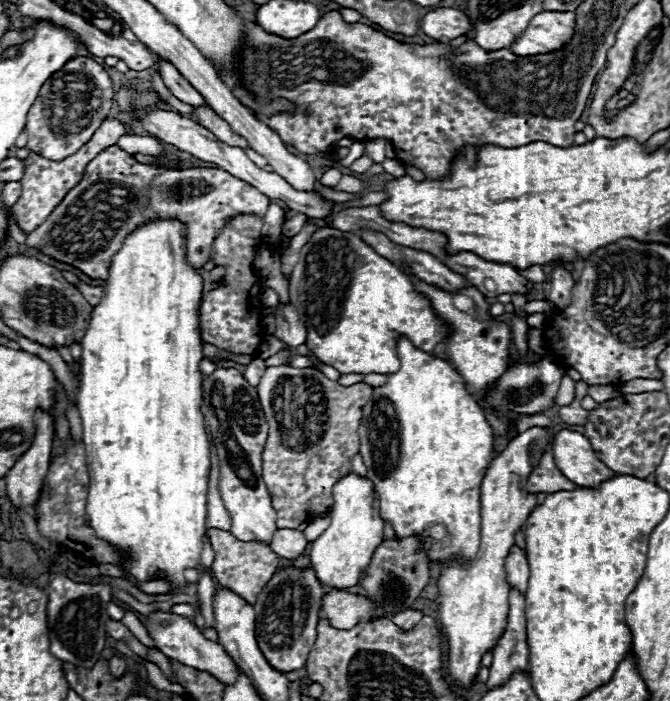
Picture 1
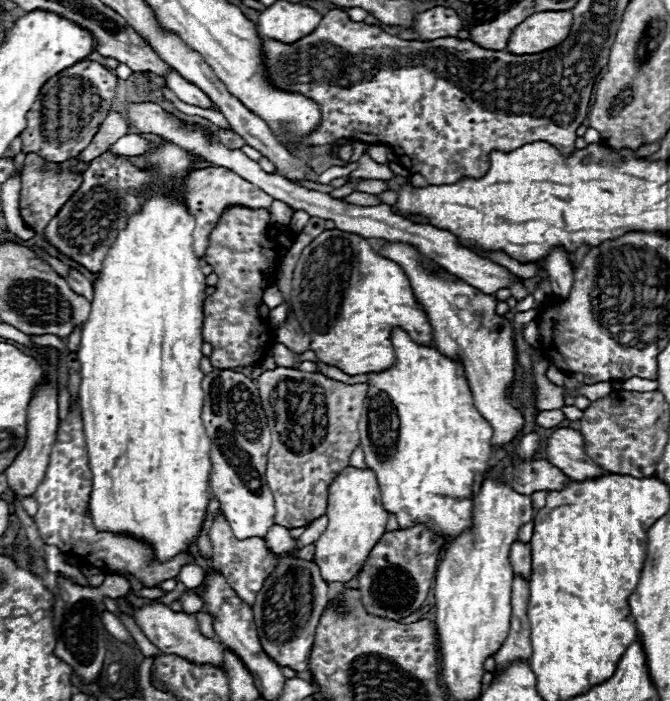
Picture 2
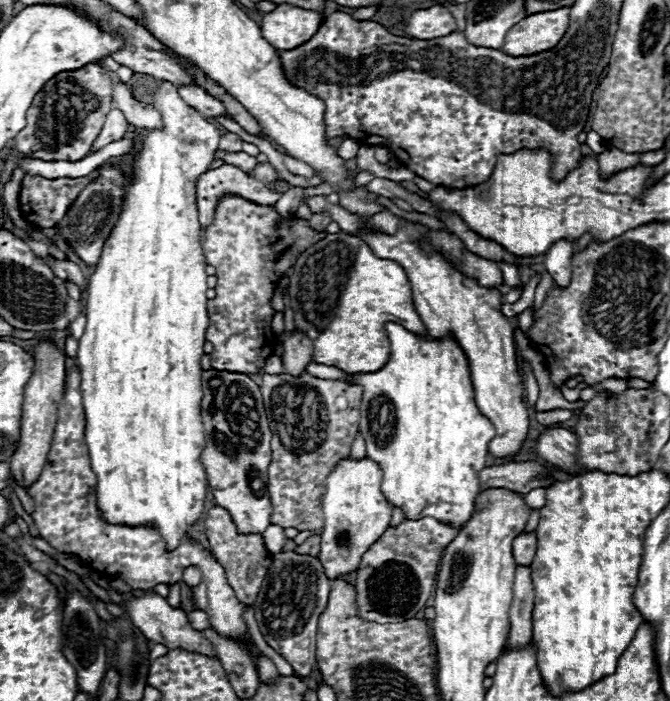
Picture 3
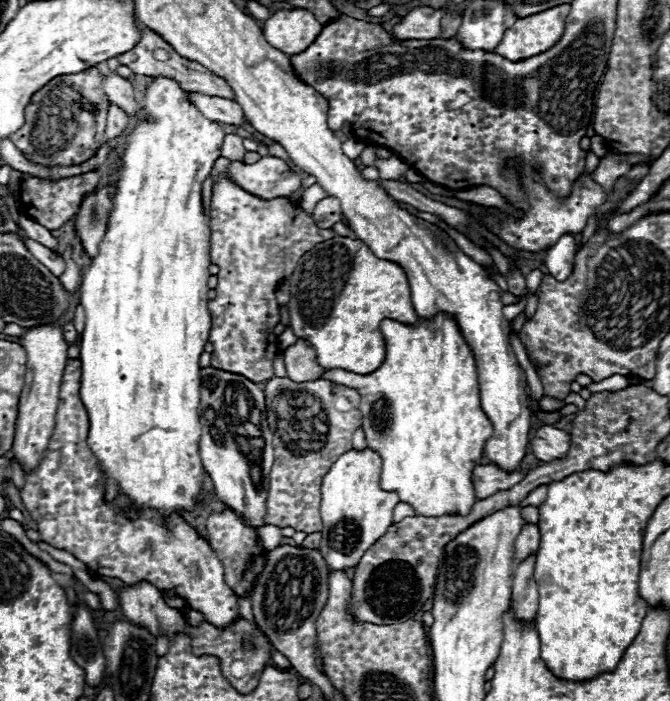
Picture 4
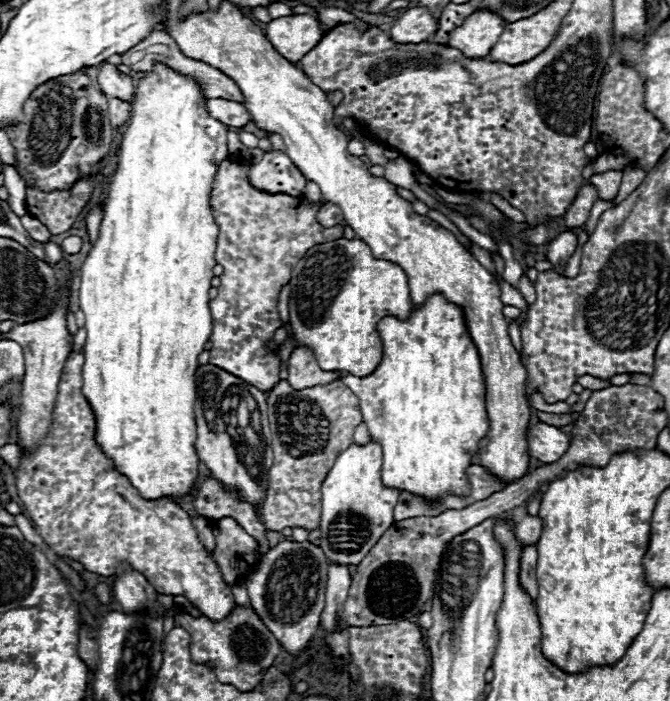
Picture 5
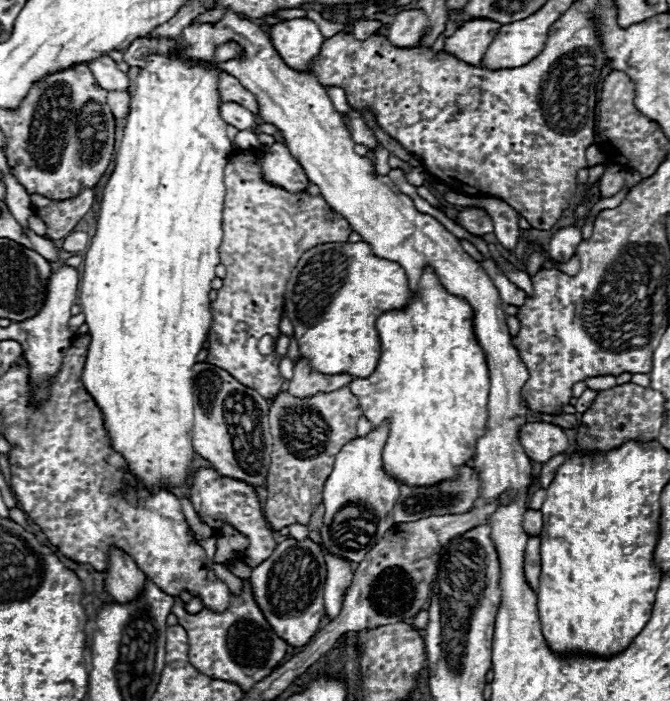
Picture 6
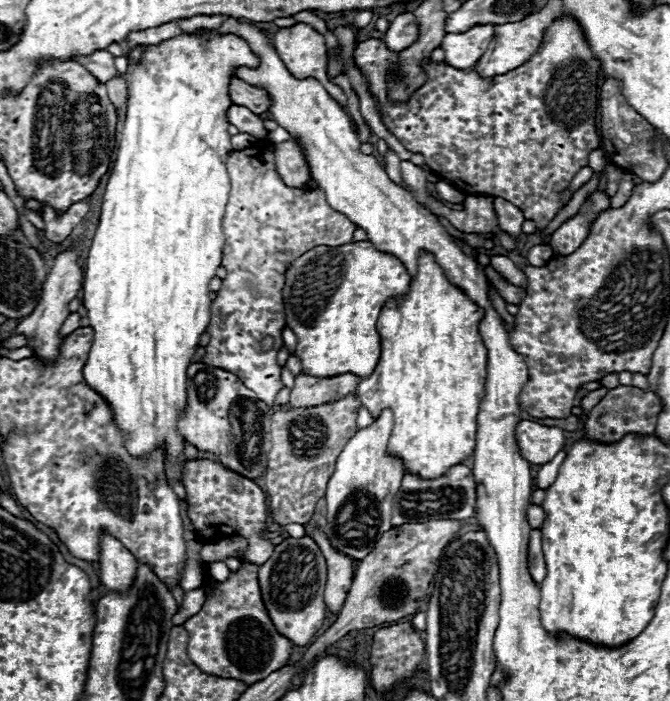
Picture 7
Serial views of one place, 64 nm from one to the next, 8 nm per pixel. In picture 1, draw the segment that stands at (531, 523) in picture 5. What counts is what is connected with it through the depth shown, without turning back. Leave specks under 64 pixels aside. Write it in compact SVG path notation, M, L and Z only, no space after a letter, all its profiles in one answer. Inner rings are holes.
M514 546L510 550L510 556L506 558L506 574L508 574L508 584L516 586L520 592L526 592L528 578L530 578L530 566L526 558L526 550Z

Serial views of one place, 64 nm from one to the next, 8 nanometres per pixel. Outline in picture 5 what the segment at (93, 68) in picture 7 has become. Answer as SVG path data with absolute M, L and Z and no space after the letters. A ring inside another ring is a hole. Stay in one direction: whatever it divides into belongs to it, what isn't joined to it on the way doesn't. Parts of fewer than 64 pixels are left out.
M102 62L102 66L98 68L98 86L102 88L102 92L106 96L116 96L116 98L128 100L128 102L132 102L132 98L134 98L132 78L122 74L118 70L118 66L114 66L110 62Z

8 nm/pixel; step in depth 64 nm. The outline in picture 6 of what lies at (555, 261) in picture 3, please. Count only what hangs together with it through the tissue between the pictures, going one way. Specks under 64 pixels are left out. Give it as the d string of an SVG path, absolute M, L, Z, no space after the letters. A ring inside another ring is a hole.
M568 224L554 232L548 254L556 262L566 262L574 256L580 242L582 242L582 228L578 224Z

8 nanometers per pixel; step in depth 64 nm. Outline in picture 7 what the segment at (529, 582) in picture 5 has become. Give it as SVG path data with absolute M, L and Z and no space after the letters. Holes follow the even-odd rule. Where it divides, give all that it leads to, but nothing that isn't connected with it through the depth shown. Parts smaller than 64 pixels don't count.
M534 528L530 532L530 546L528 546L528 570L534 582L542 582L546 578L546 562L542 554L542 530Z

